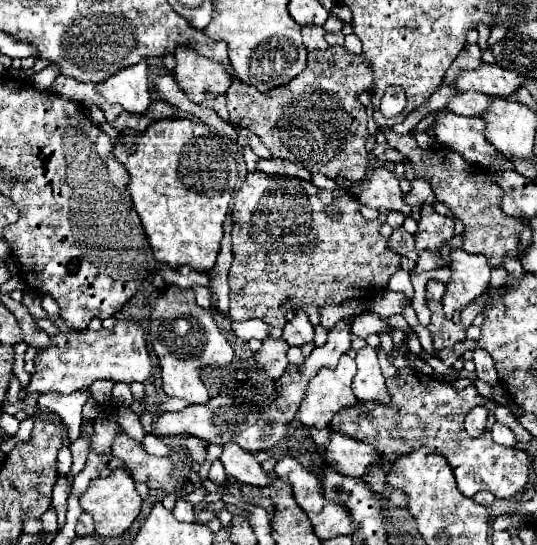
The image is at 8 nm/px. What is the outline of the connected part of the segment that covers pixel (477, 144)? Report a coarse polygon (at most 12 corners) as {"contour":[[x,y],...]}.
{"contour":[[442,112],[436,140],[494,172],[514,168],[484,138],[484,118]]}

